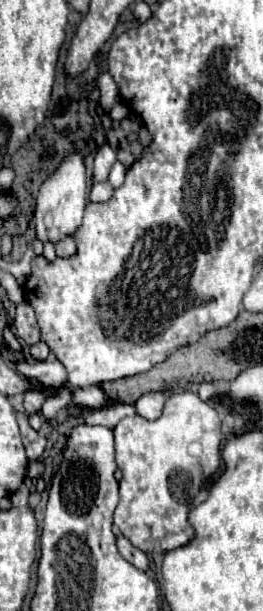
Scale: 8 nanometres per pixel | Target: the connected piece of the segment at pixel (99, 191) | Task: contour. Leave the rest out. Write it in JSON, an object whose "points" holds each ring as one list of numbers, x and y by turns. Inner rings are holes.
{"points":[[100,182,100,184,94,184,94,186,92,186,92,190,90,190,90,200,92,200,92,202,104,202,104,200,108,200,112,194,114,194,114,188,110,186,110,182]]}

